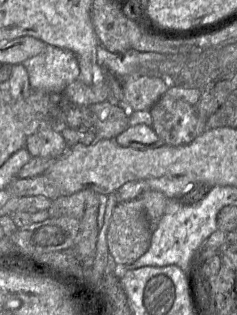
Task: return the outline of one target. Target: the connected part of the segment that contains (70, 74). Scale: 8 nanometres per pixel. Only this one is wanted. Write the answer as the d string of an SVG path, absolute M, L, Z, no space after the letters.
M50 45L44 53L25 60L22 65L28 73L32 91L48 94L61 94L69 84L78 80L80 73L78 60L73 52Z

